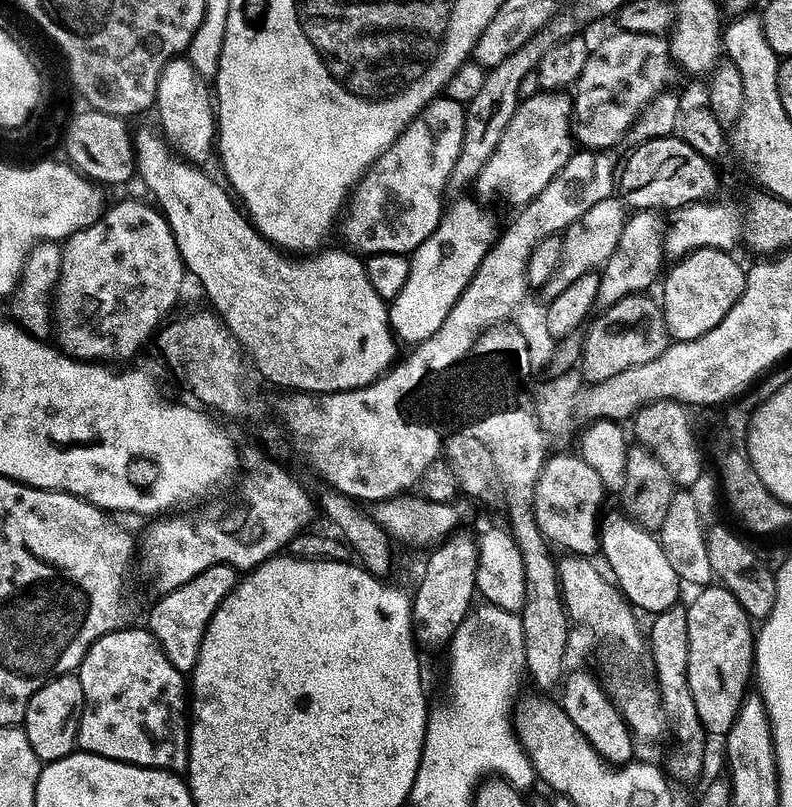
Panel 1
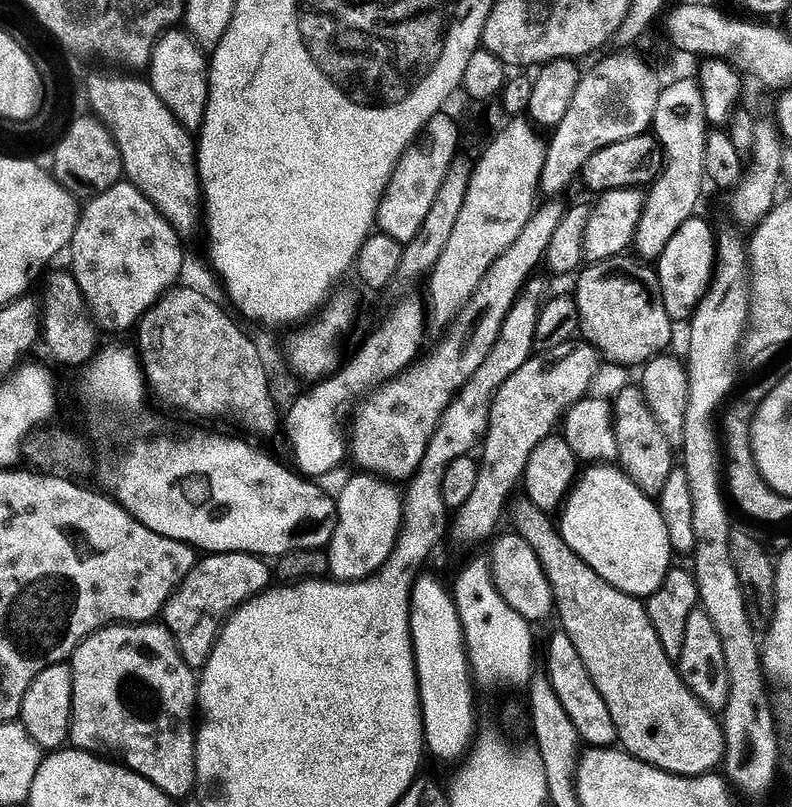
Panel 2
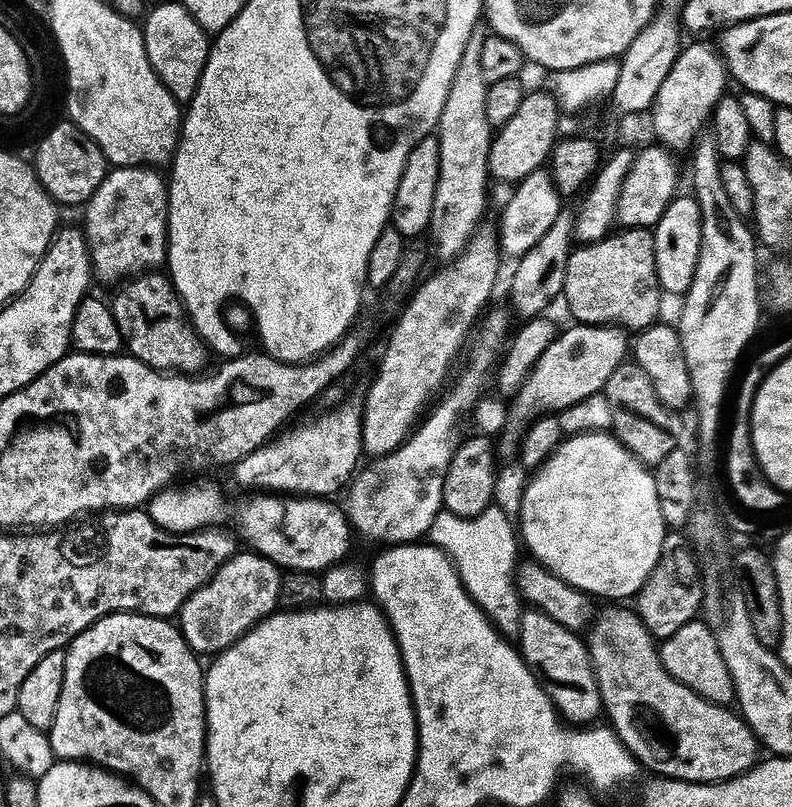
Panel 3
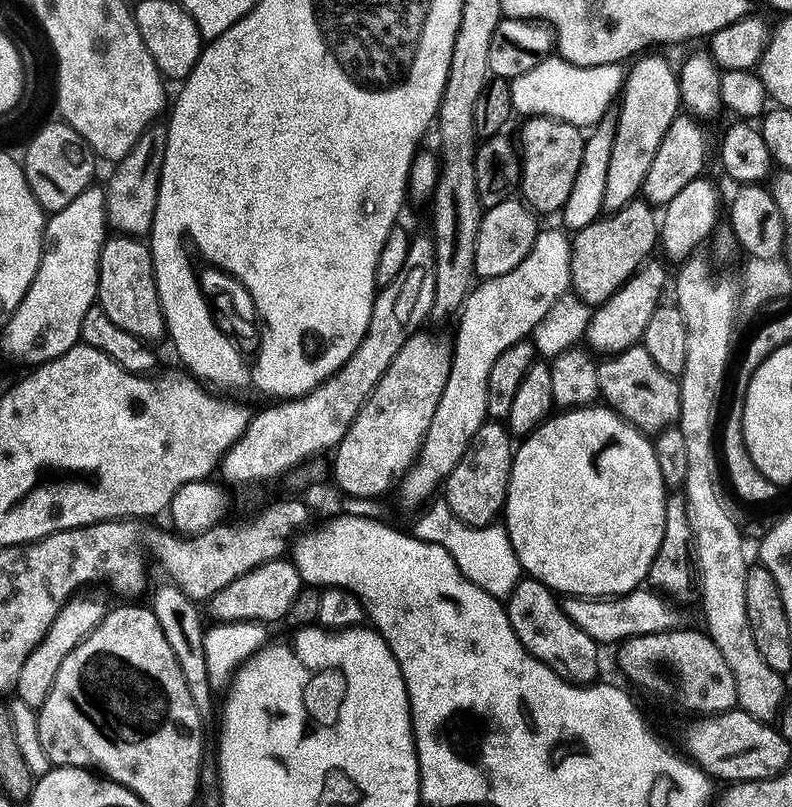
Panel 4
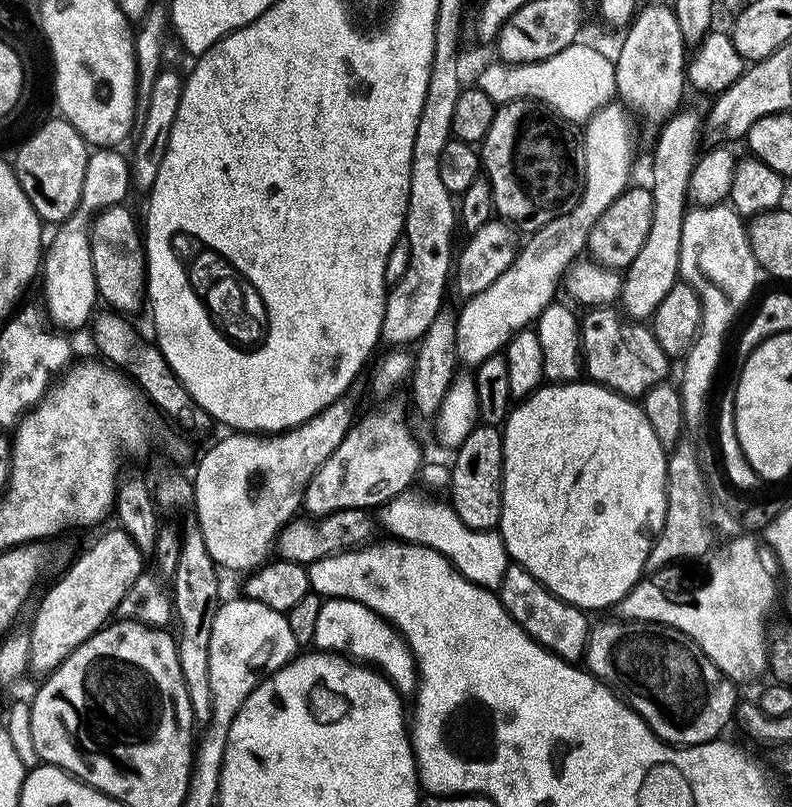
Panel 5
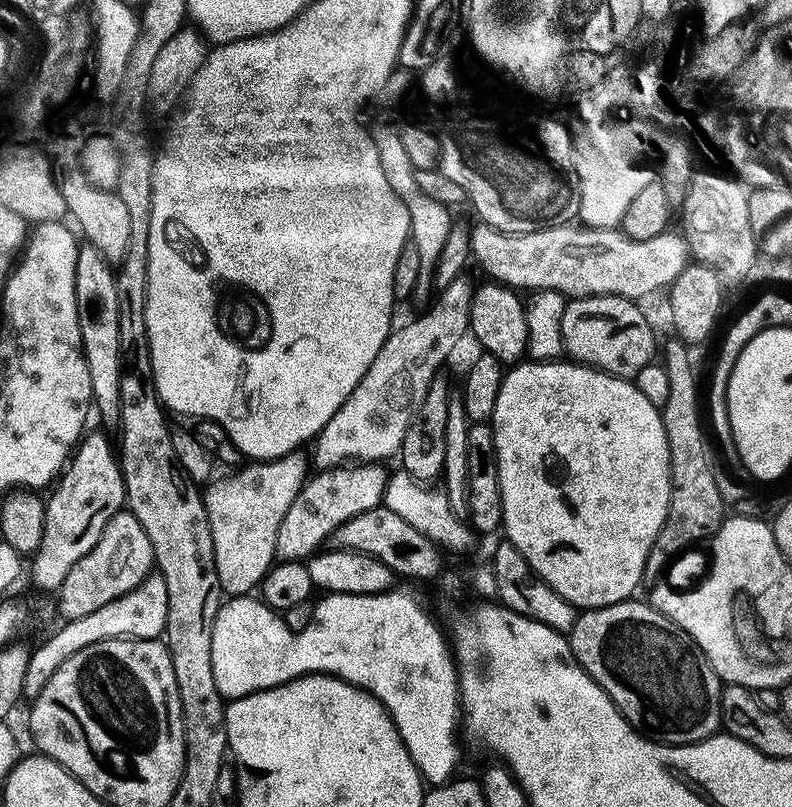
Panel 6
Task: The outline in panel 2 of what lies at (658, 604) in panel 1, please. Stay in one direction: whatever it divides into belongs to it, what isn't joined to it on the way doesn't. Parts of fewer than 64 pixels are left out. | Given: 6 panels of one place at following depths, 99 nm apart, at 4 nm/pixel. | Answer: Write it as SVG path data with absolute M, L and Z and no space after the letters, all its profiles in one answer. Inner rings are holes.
M592 466L588 473L577 479L568 499L562 505L558 516L560 537L566 546L574 550L594 574L606 578L610 586L622 590L631 596L647 598L662 586L669 568L674 564L674 553L670 534L666 534L666 522L660 513L659 503L645 494L624 471L616 466Z

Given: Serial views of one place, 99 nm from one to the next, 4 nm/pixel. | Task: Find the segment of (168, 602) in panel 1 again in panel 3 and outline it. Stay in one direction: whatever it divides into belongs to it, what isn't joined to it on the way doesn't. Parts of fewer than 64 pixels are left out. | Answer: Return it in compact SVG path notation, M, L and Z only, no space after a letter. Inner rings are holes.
M251 550L232 556L230 562L223 564L218 574L214 574L214 578L203 584L182 606L178 627L184 641L201 658L219 656L281 607L283 581L282 570L273 560L257 556Z

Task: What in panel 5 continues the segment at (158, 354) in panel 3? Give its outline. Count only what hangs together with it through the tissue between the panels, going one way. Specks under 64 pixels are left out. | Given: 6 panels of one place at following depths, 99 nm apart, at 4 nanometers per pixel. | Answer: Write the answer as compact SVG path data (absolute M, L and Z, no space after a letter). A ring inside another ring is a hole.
M128 206L106 209L92 222L94 278L99 299L114 313L129 314L146 304L148 286L148 257L142 224L136 221Z

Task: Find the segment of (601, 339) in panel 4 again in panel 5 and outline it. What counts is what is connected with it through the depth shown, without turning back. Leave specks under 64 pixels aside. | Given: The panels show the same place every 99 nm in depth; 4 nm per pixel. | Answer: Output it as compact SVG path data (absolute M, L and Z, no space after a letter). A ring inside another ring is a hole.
M687 110L679 111L663 128L659 131L660 141L656 144L656 157L652 160L652 181L650 181L650 187L652 190L652 197L654 198L654 221L650 228L650 235L646 240L646 246L642 248L642 253L638 254L638 258L635 262L631 264L630 268L627 269L626 277L624 280L623 290L621 292L620 306L624 314L628 316L629 319L635 320L637 322L646 322L652 319L656 315L658 307L661 306L662 302L666 300L666 295L670 294L670 290L679 283L680 277L680 266L681 266L681 244L682 244L682 230L684 229L685 218L688 213L688 187L690 186L690 178L692 177L692 171L696 169L696 162L698 159L698 151L696 152L700 144L700 136L702 140L702 133L706 128L706 120L703 115L699 116L696 112L687 112Z

